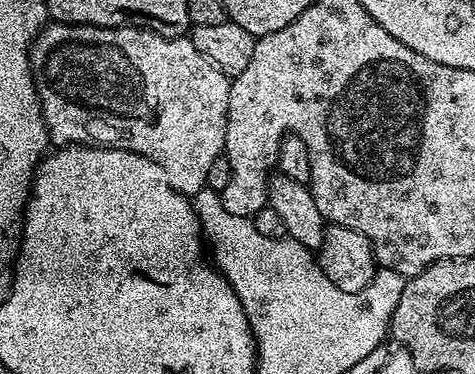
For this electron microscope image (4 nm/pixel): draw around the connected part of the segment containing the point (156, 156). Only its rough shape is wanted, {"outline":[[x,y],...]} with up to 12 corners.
{"outline":[[48,22],[52,144],[157,161],[193,197],[231,79],[190,38]]}

